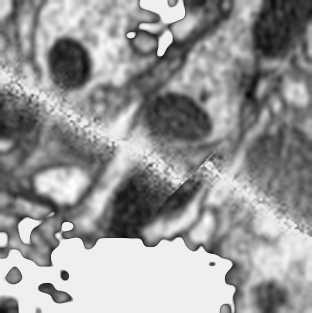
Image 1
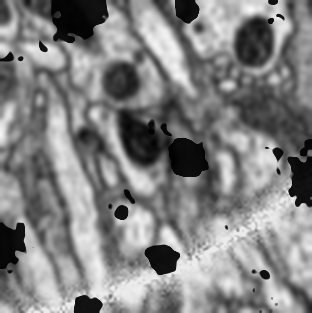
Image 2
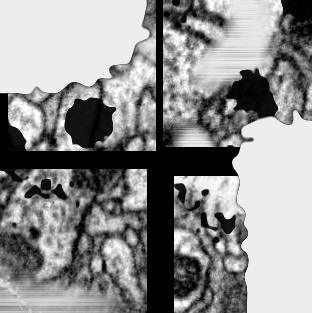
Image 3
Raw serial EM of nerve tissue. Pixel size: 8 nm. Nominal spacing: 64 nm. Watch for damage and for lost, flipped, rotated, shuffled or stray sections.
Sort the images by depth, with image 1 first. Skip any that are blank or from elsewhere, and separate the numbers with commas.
1, 3, 2

